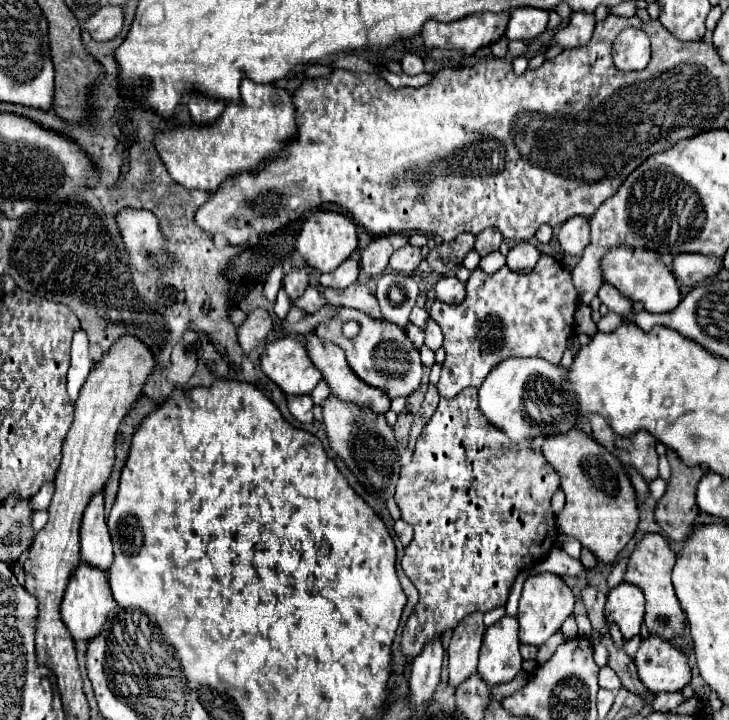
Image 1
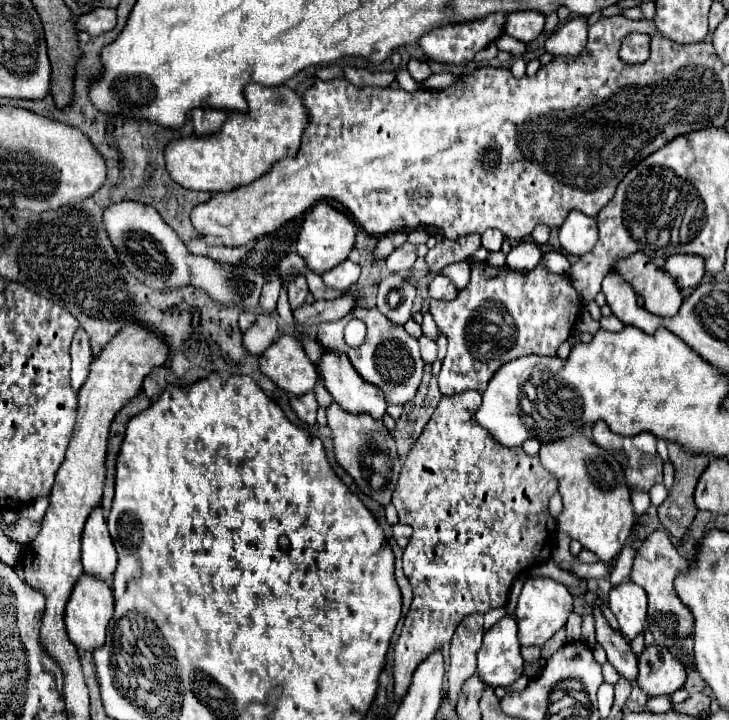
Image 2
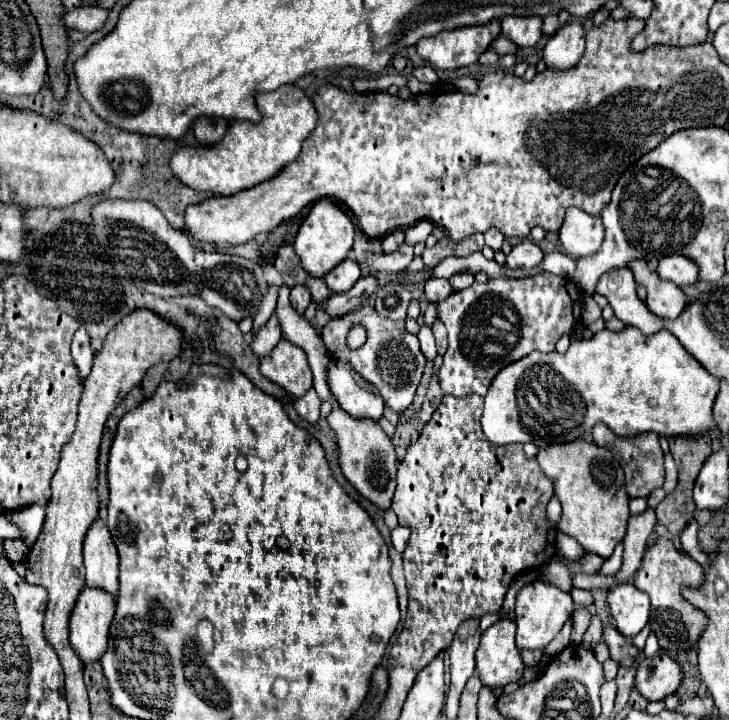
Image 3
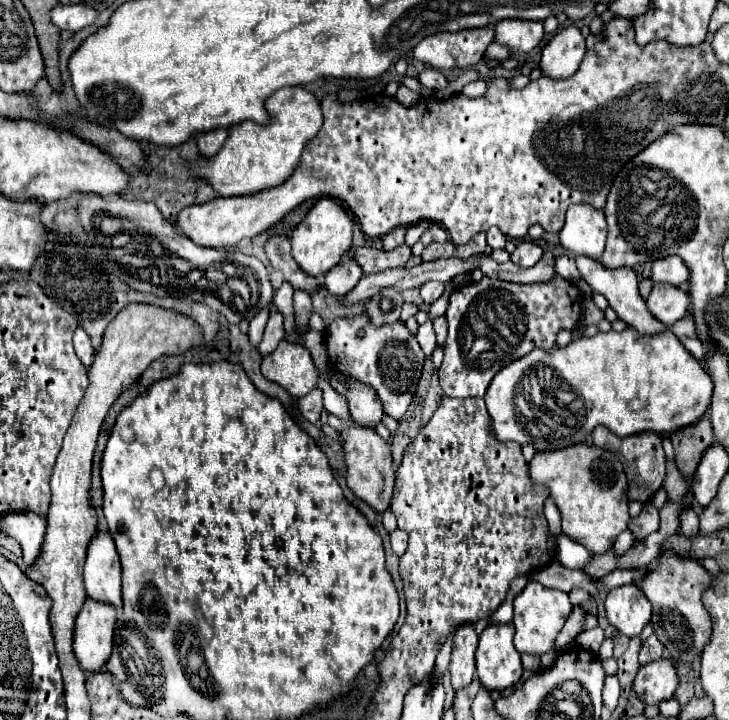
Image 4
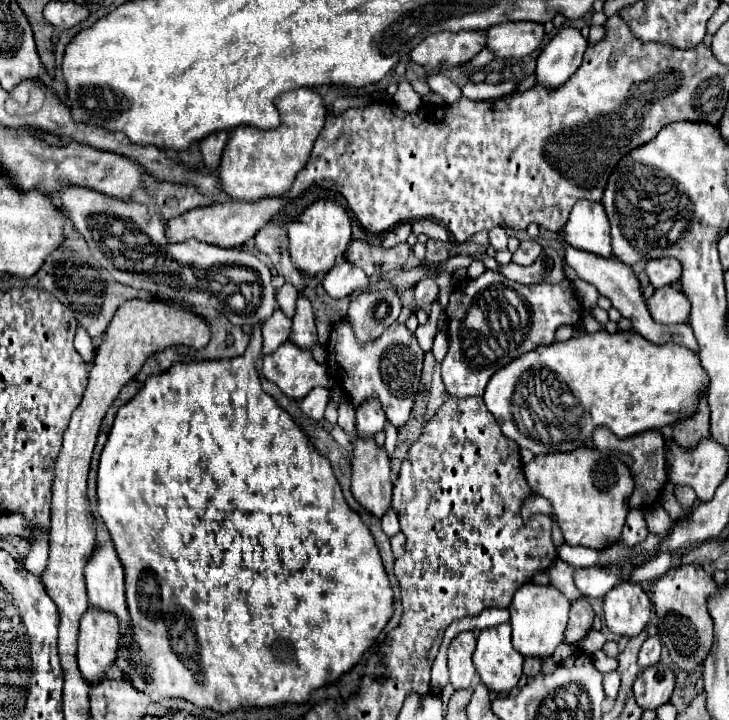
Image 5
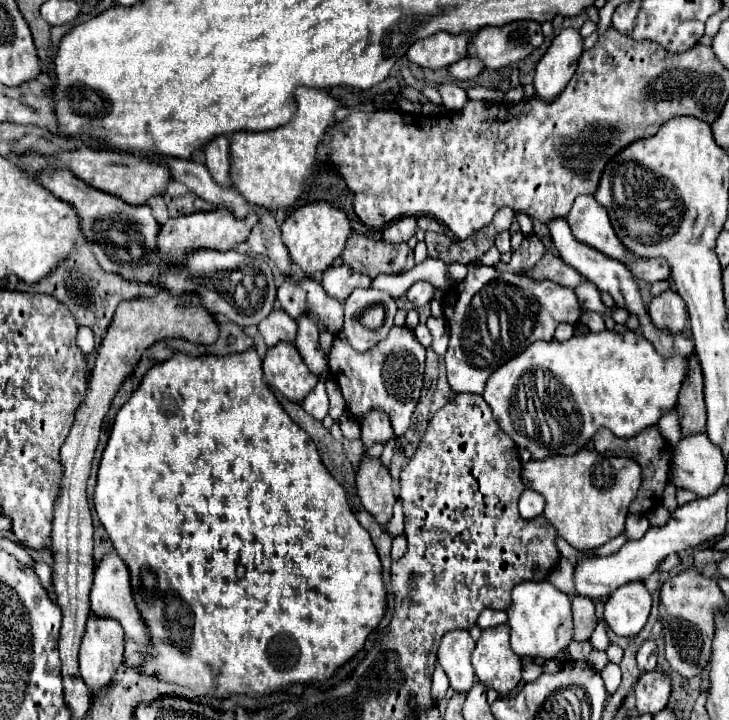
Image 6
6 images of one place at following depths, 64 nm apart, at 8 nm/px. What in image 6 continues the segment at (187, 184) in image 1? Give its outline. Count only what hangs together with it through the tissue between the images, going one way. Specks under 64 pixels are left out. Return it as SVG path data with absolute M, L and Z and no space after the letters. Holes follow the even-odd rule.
M298 88L294 94L296 102L296 114L294 118L276 128L276 130L266 130L266 132L234 132L230 140L230 178L236 188L236 192L248 202L256 206L264 206L266 210L274 208L290 208L300 194L304 192L304 184L312 174L312 168L316 164L316 148L320 138L324 138L326 126L334 124L334 110L340 106L336 98L326 94L324 90L318 88Z

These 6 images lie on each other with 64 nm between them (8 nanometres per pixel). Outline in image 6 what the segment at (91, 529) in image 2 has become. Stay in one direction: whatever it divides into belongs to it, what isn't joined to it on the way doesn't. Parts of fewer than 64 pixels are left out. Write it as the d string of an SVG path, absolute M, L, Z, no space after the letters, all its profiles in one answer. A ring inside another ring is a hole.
M108 552L102 556L102 560L94 568L92 576L92 590L90 590L90 610L96 616L108 616L122 624L126 636L130 636L138 646L148 644L148 636L144 636L144 624L140 624L140 616L136 616L136 606L132 604L132 588L130 588L130 576L128 566L120 560L116 552Z

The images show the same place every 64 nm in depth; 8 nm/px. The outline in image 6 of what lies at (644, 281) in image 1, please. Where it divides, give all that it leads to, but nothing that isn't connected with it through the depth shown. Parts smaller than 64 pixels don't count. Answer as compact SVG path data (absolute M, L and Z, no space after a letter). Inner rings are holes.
M664 290L648 304L652 322L668 332L680 332L688 326L688 308L682 296L674 290Z

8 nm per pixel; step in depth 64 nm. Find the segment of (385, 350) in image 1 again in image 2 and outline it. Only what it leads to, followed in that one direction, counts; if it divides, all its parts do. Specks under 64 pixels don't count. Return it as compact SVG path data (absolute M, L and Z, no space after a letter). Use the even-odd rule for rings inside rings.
M352 308L352 312L348 312L342 320L338 322L326 322L318 326L318 342L328 348L328 350L342 350L352 366L356 368L356 372L370 384L378 386L388 404L406 404L414 398L420 380L422 380L422 370L424 370L424 362L420 358L420 350L418 350L418 340L412 338L404 326L392 324L384 314L380 314L376 308ZM352 318L360 318L366 324L366 338L358 348L350 348L344 342L344 326L352 320Z

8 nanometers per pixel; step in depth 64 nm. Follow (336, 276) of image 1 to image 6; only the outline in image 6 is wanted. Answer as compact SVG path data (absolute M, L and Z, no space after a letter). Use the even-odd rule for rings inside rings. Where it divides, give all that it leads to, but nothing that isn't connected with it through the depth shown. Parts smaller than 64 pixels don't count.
M336 264L336 266L330 266L324 276L322 276L322 286L326 290L328 296L344 302L352 290L356 288L368 288L370 286L370 278L362 272L354 272L350 266L346 264Z

